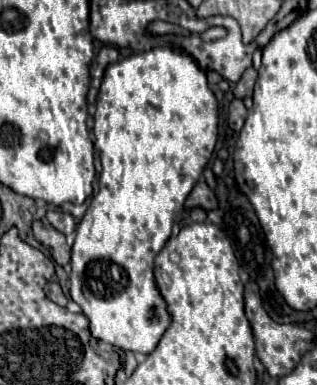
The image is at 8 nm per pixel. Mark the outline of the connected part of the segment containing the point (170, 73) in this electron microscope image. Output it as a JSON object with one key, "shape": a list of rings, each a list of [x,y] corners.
{"shape":[[[161,46],[131,54],[105,68],[93,120],[94,147],[99,150],[103,172],[99,192],[77,224],[71,249],[71,292],[89,318],[91,334],[97,340],[121,350],[149,354],[171,324],[167,304],[155,286],[153,260],[171,236],[185,198],[213,154],[219,136],[218,103],[197,62],[175,46]]]}

